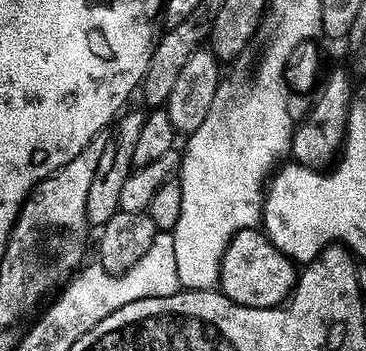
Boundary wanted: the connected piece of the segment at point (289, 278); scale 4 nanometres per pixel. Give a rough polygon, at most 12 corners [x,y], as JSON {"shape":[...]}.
{"shape":[[259,227],[229,240],[220,286],[236,304],[279,308],[298,279]]}

